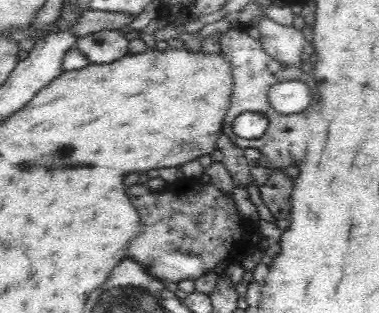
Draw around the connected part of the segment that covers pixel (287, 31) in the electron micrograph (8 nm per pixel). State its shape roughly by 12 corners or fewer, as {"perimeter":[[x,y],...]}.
{"perimeter":[[261,18],[262,49],[289,67],[301,67],[306,39],[300,30]]}

